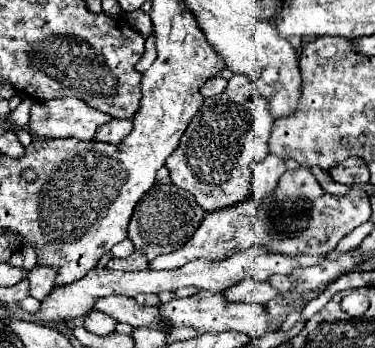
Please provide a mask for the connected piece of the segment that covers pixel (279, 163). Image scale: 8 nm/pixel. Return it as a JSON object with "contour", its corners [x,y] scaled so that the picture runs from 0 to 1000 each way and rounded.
{"contour":[[[717,440],[701,463],[685,463],[669,474],[675,491],[675,514],[669,514],[669,555],[680,560],[685,583],[696,583],[696,572],[728,549],[728,537],[739,532],[739,514],[760,497],[760,463],[728,440]]]}

